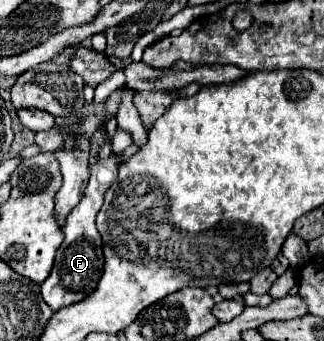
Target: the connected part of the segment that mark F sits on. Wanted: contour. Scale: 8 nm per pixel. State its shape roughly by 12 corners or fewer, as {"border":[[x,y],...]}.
{"border":[[117,157],[97,159],[65,239],[41,285],[59,311],[89,297],[105,257],[95,215],[117,177]]}

